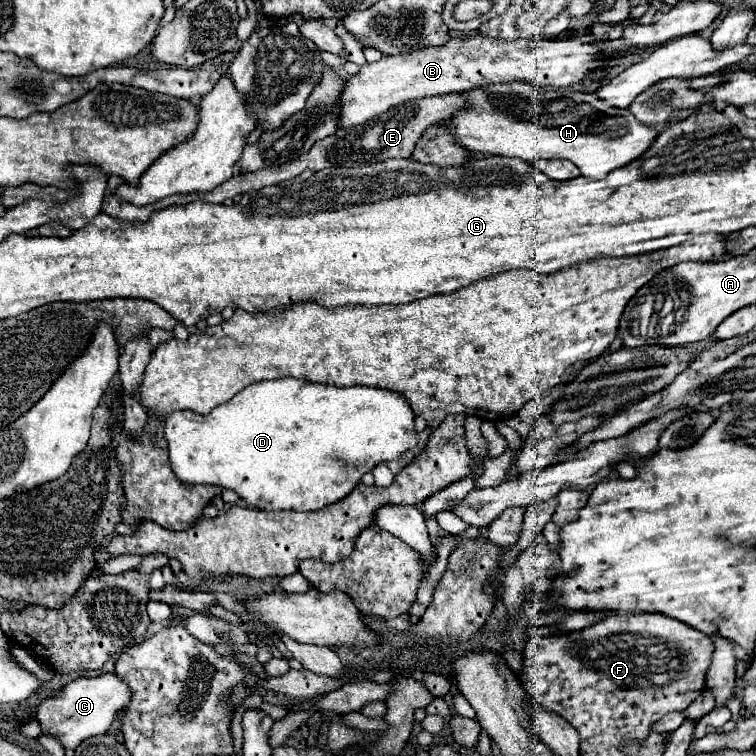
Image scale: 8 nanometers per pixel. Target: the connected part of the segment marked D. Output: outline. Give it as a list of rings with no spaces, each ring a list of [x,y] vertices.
[[[279,378],[279,380],[267,380],[267,382],[257,382],[241,392],[235,394],[229,402],[217,406],[211,414],[201,416],[189,410],[179,410],[167,416],[165,420],[165,440],[169,444],[169,460],[171,468],[177,474],[177,478],[185,484],[215,484],[221,488],[235,490],[249,506],[259,508],[259,510],[319,510],[331,502],[341,500],[347,496],[357,482],[361,480],[363,474],[371,472],[377,464],[381,462],[391,462],[411,450],[417,444],[417,432],[415,432],[415,414],[411,406],[407,404],[403,394],[397,394],[393,390],[383,390],[383,388],[373,388],[373,386],[351,386],[351,388],[337,388],[337,386],[325,386],[325,384],[315,384],[309,380],[299,380],[299,378]]]

